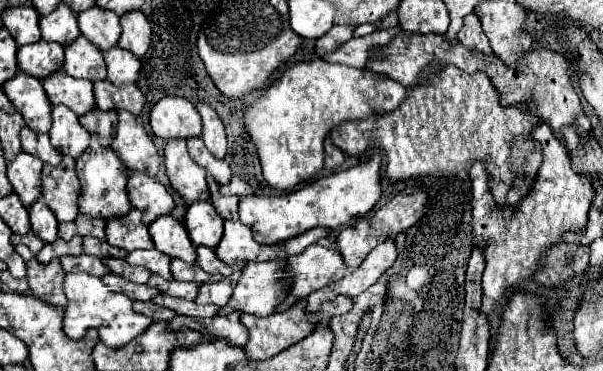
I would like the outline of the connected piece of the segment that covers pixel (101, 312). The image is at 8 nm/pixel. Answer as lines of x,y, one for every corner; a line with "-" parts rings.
69,273
63,279
63,291
67,295
67,307
63,311
63,331
71,339
81,339
87,329
95,327
99,331
101,341
107,347
123,347
129,341
143,335
153,323
149,317
143,317
131,309
131,299
109,291
101,279
89,277
87,273

